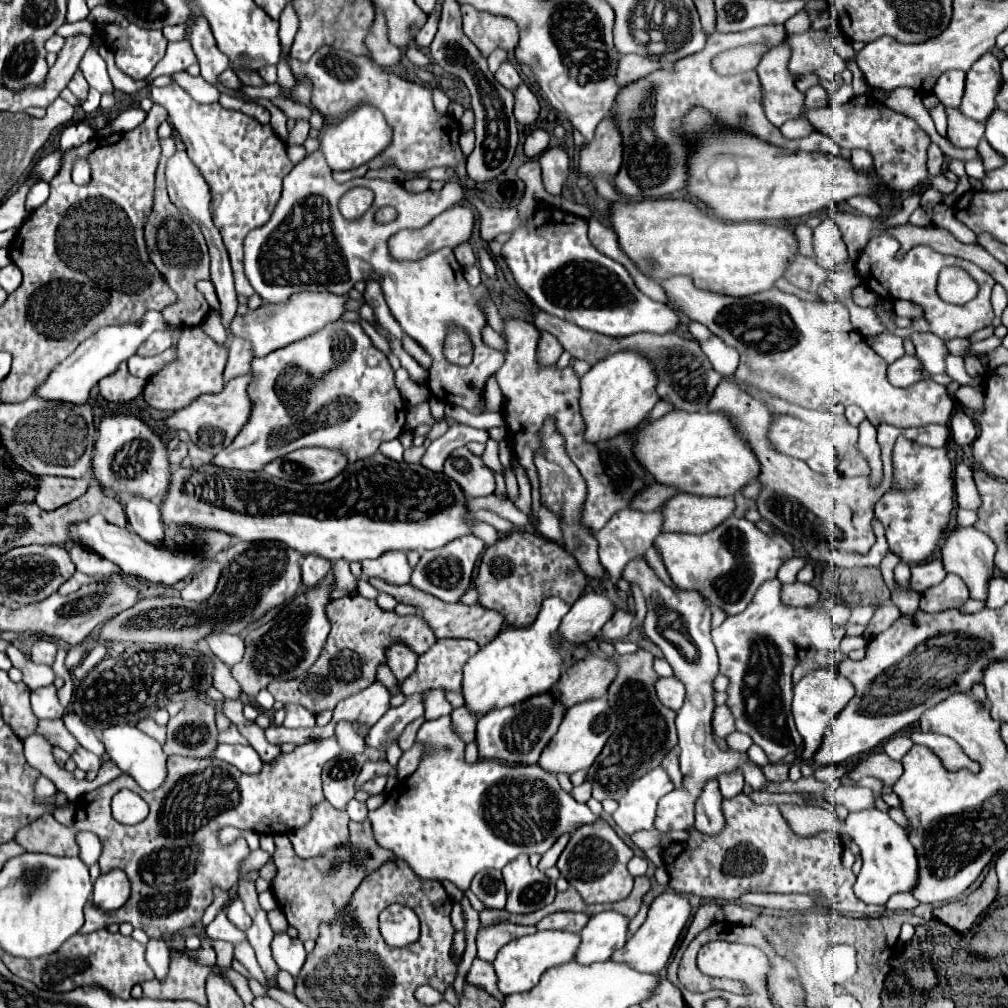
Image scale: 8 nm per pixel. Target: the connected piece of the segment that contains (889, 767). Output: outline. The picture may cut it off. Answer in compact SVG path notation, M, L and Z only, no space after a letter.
M883 752L871 754L867 760L859 762L859 764L849 772L849 776L851 776L853 780L859 780L859 778L863 778L863 776L877 776L877 778L885 780L885 786L893 786L895 780L897 780L901 774L903 774L901 762L889 758L889 756L883 754Z

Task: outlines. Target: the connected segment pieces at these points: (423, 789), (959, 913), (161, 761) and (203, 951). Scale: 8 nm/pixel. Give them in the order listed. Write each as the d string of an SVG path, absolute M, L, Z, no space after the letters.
M451 716L423 722L417 740L433 746L433 752L423 758L419 768L409 778L399 782L395 790L389 792L381 808L369 812L375 840L395 856L403 858L417 876L451 880L465 892L479 870L501 870L519 854L545 854L563 832L575 832L577 828L597 820L587 804L573 800L573 796L559 786L557 778L539 768L539 764L515 766L497 760L477 760L473 764L465 762L465 742L459 734L451 734L451 728Z
M989 866L989 872L983 880L983 884L971 892L965 900L949 902L943 906L933 908L933 916L951 926L953 930L967 934L973 922L979 918L979 914L997 898L997 876L993 866Z
M117 724L117 726L109 726L105 730L101 730L99 740L105 744L105 750L109 754L109 758L125 772L129 774L141 788L145 788L147 792L159 788L167 776L167 768L165 768L165 760L167 756L163 754L163 748L159 742L155 742L153 738L149 738L147 734L143 734L137 726L129 726L129 724Z
M202 933L201 938L201 948L199 950L187 950L187 954L189 956L193 956L197 962L201 962L201 964L209 964L209 968L213 968L216 963L216 953L213 948L211 948L211 944L209 944L209 940L207 940L206 933Z

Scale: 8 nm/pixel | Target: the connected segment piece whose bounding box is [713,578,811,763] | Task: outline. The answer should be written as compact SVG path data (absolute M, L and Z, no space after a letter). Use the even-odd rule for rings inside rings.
M773 578L761 584L759 592L741 614L727 616L721 626L713 628L719 668L721 674L729 678L727 706L735 716L735 726L763 748L770 763L783 762L783 756L795 752L803 743L791 716L791 670L801 658L795 640L801 630L801 620L807 620L809 612L809 608L787 606L781 600L781 582ZM785 738L791 738L789 746Z

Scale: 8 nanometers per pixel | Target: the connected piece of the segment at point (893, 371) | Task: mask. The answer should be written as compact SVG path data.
M901 356L893 364L889 364L889 382L899 388L907 388L919 380L923 380L923 364L915 356Z

